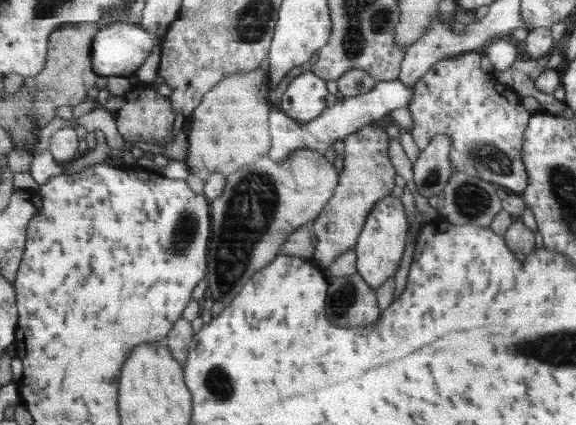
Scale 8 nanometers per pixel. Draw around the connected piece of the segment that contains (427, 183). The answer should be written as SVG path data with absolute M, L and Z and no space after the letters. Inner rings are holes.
M436 135L428 145L418 152L412 164L413 182L418 195L428 199L440 196L447 179L451 176L452 165L448 159L450 138Z

